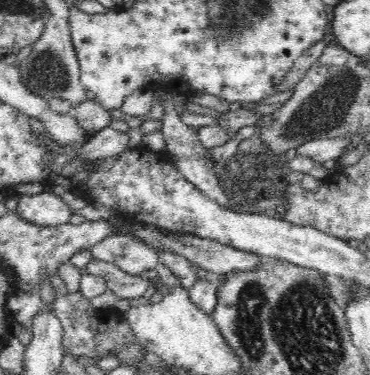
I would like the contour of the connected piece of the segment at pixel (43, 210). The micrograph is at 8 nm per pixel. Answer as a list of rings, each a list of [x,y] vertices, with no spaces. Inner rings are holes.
[[[48,187],[34,195],[20,195],[16,214],[41,227],[64,225],[70,221],[72,210],[60,196]]]

